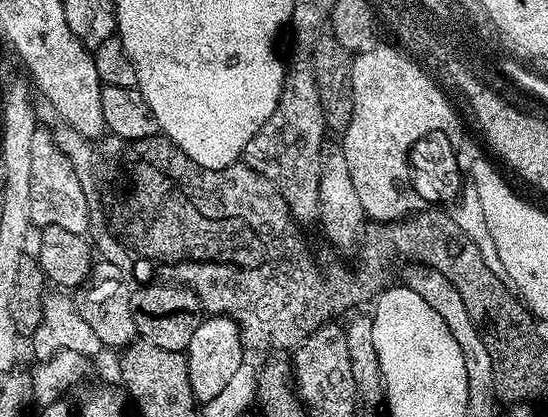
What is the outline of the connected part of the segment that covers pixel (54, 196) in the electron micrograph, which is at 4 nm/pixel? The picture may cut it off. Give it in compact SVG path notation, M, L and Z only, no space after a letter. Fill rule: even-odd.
M43 126L36 127L33 146L29 149L29 218L36 229L45 226L61 226L74 236L83 236L91 228L91 211L79 175L67 161L67 155L57 146L55 132Z

